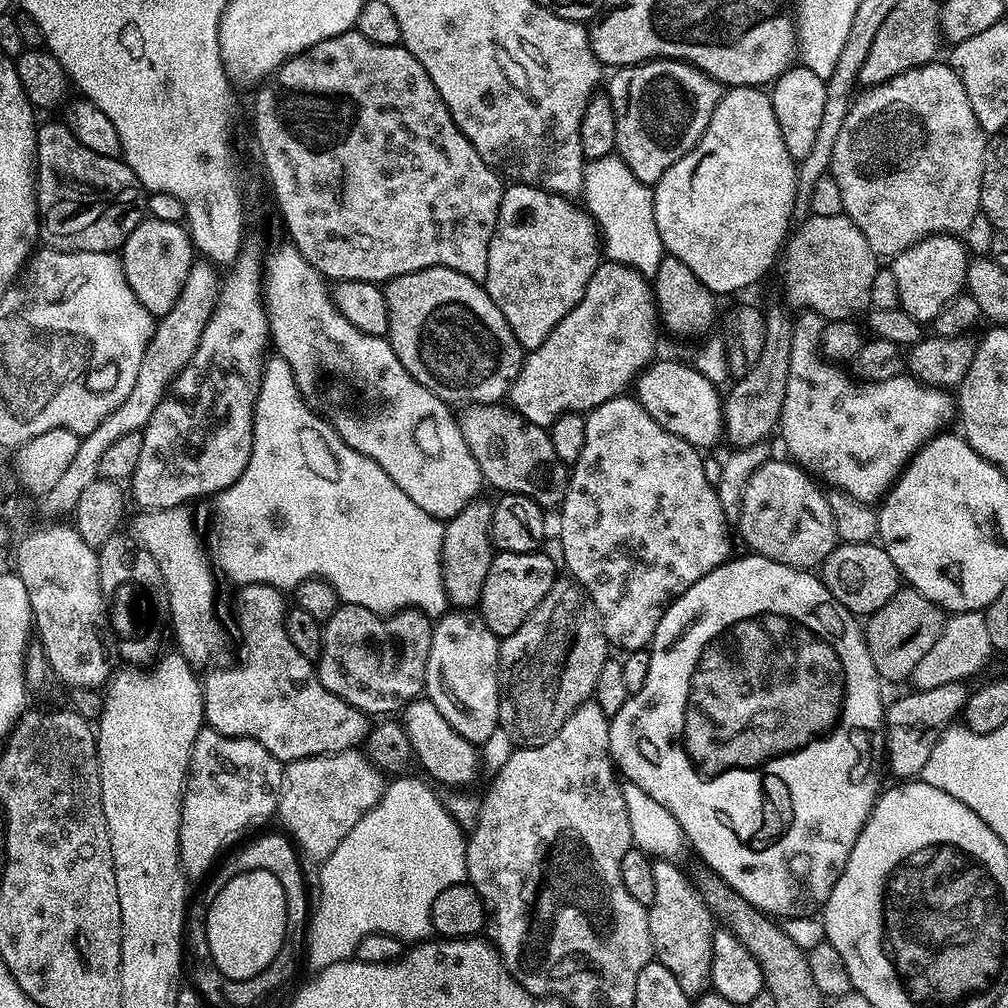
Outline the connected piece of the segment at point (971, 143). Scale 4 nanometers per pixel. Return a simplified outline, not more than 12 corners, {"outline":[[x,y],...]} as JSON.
{"outline":[[951,63],[857,99],[830,174],[895,258],[981,215],[986,134]]}

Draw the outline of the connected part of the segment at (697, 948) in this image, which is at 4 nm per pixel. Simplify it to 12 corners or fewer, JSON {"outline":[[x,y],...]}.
{"outline":[[654,863],[655,959],[695,998],[712,979],[714,917],[678,865]]}

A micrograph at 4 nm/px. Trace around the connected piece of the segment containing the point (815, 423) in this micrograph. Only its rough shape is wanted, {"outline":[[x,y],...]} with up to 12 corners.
{"outline":[[794,319],[778,436],[875,505],[951,416],[910,374],[856,385]]}

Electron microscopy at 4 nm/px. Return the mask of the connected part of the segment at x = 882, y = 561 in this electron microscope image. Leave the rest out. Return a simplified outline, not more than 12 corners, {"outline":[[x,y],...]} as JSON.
{"outline":[[876,542],[837,543],[822,579],[867,618],[902,587]]}

